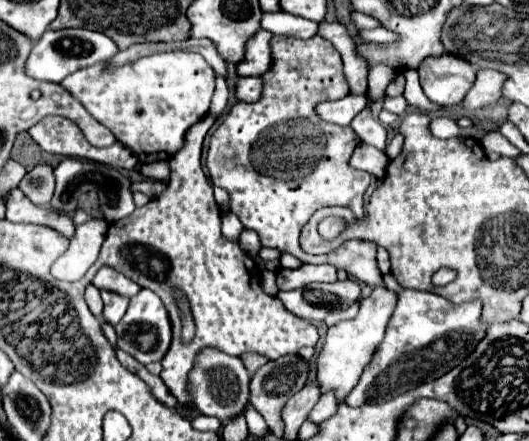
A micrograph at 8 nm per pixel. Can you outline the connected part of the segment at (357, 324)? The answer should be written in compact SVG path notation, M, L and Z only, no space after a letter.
M375 287L367 299L361 299L361 309L355 319L341 321L341 323L329 327L327 337L325 337L325 345L317 353L317 377L321 383L321 391L335 389L337 399L345 401L347 393L357 385L361 371L371 361L375 349L383 341L383 333L385 333L385 327L393 315L395 303L397 303L395 291L391 291L387 287Z

